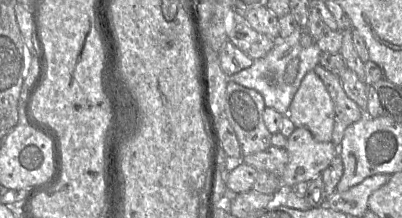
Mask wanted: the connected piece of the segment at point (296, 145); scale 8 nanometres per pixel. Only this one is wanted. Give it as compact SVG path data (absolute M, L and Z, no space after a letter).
M305 127L292 132L286 150L288 163L281 176L285 188L292 188L299 182L309 182L322 175L334 157L339 155L339 146L335 146L332 141L317 141Z

